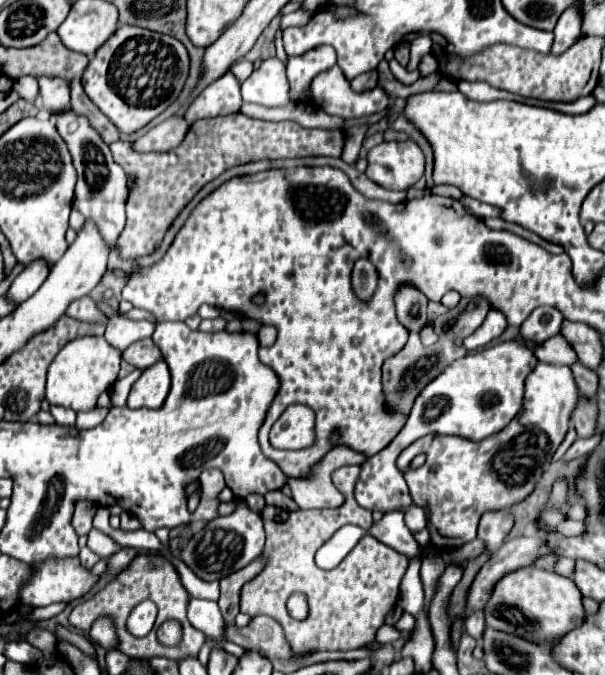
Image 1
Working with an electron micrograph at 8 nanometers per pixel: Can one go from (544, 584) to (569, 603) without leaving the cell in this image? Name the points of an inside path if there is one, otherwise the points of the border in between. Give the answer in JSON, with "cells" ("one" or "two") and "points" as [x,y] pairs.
{"cells":"one","points":[[555,594]]}

